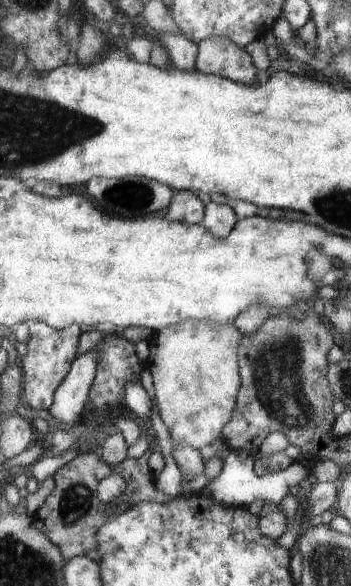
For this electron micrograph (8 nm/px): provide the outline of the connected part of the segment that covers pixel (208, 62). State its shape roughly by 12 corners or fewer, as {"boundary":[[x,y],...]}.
{"boundary":[[227,37],[197,41],[197,71],[251,87],[258,69]]}

